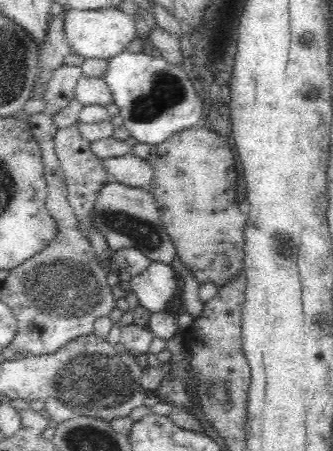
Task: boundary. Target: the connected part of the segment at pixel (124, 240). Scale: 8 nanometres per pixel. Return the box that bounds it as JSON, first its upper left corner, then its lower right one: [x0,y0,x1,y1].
[91,181,176,265]

